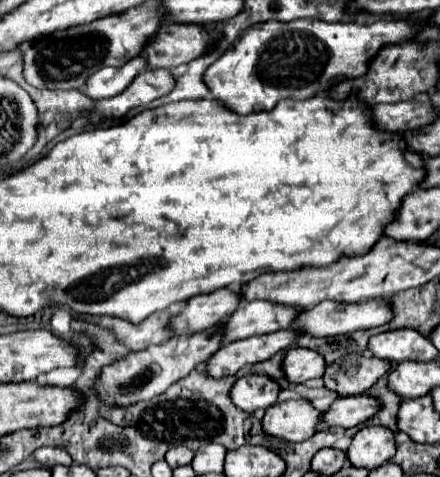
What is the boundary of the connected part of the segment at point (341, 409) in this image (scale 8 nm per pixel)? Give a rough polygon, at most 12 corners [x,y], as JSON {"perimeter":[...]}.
{"perimeter":[[374,395],[338,399],[322,417],[330,427],[356,427],[382,403]]}

